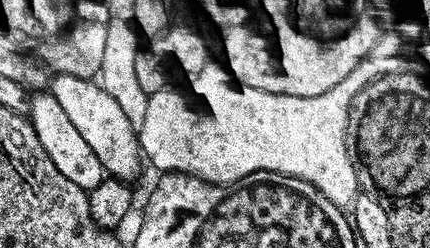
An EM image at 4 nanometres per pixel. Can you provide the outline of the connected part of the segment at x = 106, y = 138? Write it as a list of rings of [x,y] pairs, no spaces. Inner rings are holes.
[[[67,73],[53,75],[48,82],[48,92],[53,95],[60,108],[67,113],[68,120],[77,129],[80,136],[91,145],[92,152],[96,153],[96,158],[100,160],[103,171],[109,176],[120,179],[123,182],[135,181],[135,177],[140,172],[142,165],[141,146],[138,142],[136,127],[128,120],[128,116],[121,111],[120,104],[110,96],[106,89],[93,79],[76,76],[68,76]]]

